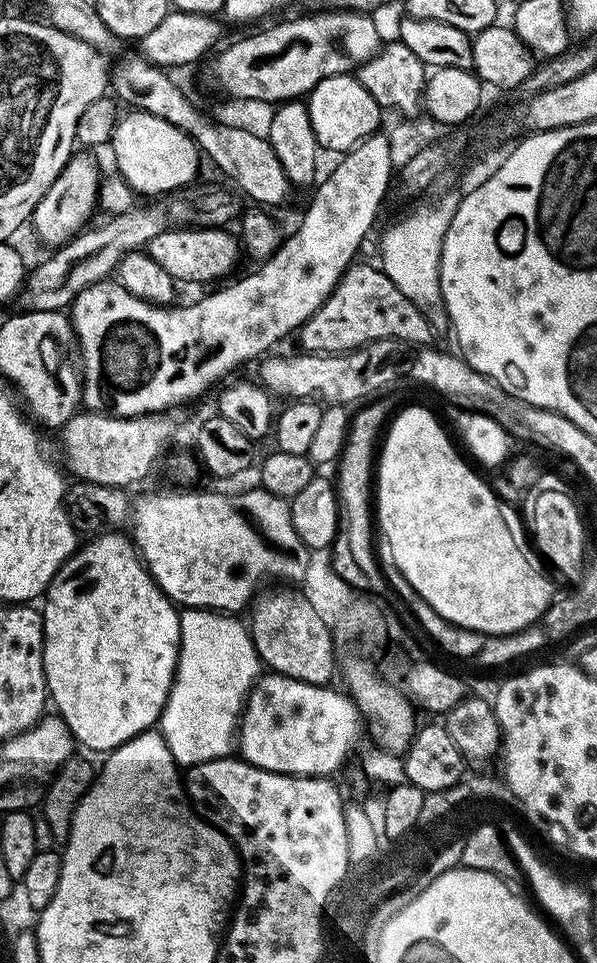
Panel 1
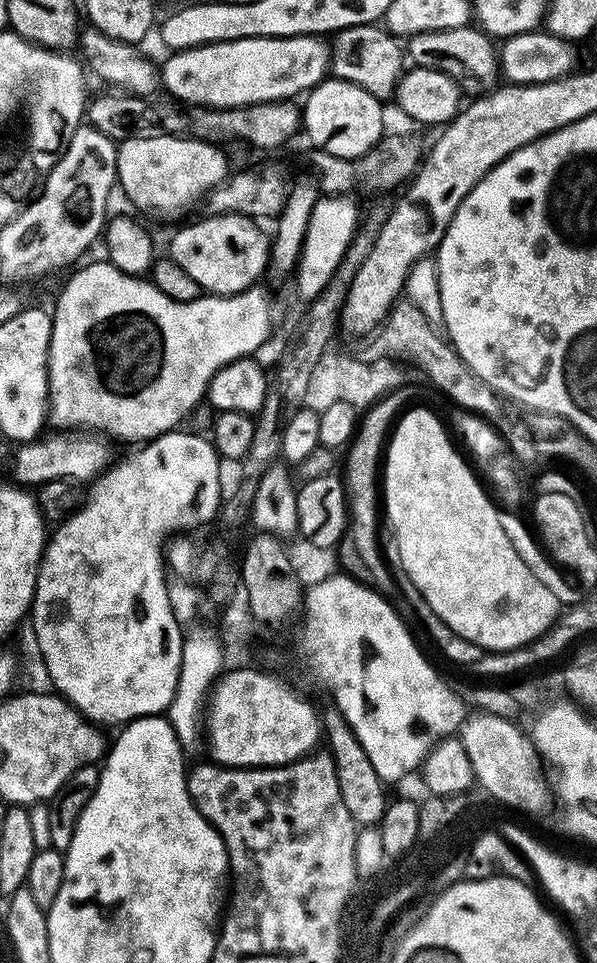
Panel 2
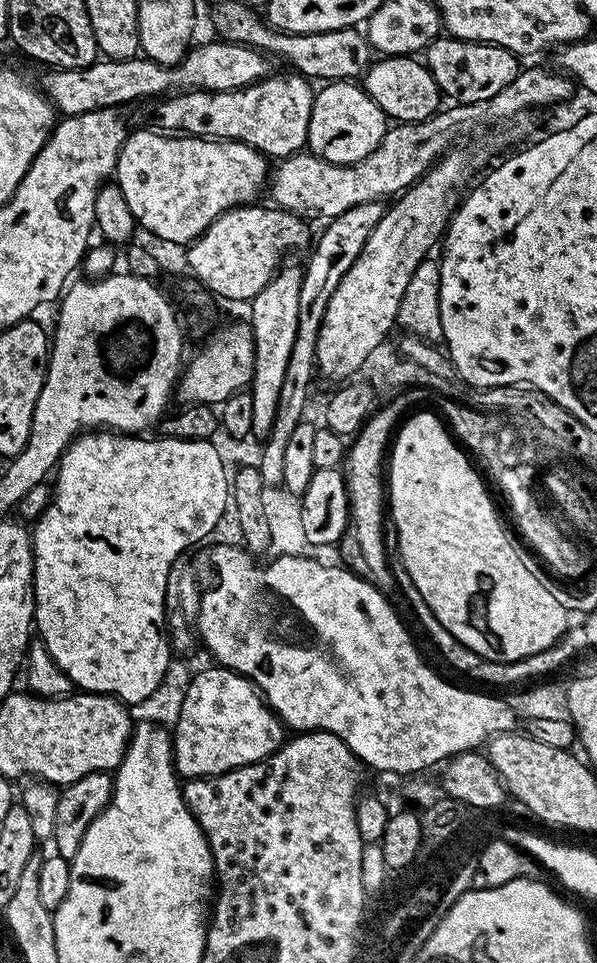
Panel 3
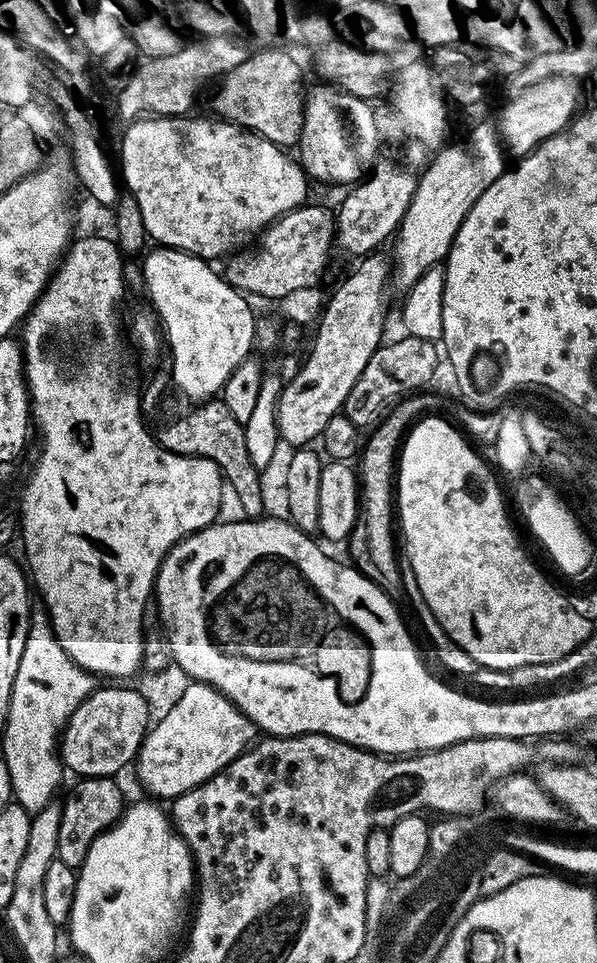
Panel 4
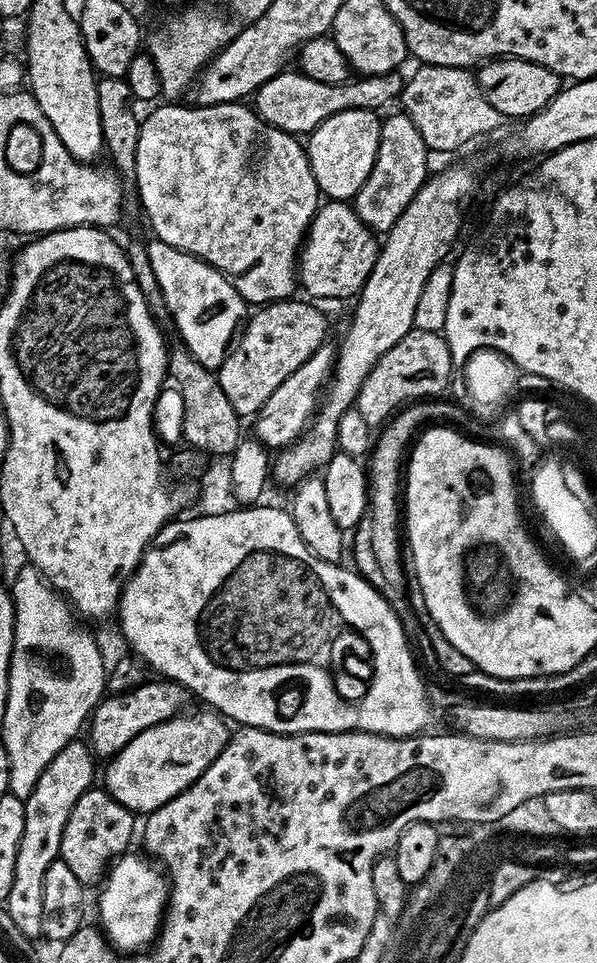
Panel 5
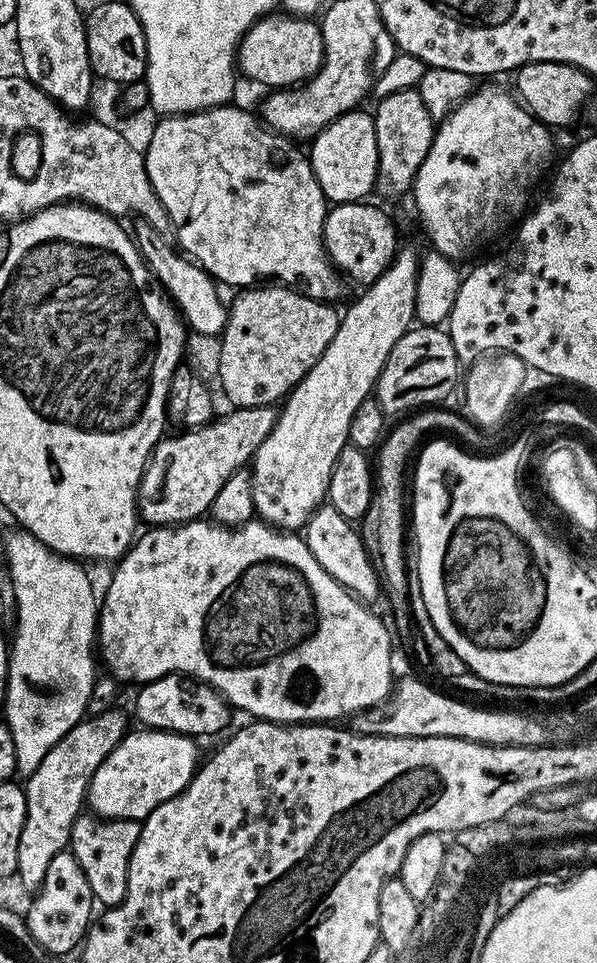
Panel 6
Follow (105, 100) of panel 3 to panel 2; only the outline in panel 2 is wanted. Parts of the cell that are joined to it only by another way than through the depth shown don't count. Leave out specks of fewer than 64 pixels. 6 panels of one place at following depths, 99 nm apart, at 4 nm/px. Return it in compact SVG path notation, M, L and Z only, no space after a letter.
M319 36L286 38L238 38L234 42L214 42L197 48L172 52L159 65L163 91L173 101L197 108L245 108L275 100L291 101L292 96L307 94L330 72L330 44Z

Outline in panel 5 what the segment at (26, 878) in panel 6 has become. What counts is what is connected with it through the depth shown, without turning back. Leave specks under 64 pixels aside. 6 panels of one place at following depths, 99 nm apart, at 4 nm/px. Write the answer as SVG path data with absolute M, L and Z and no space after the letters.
M83 739L71 740L54 762L42 770L42 778L38 778L32 793L23 800L24 833L18 846L18 862L14 862L14 882L10 885L6 907L14 925L28 938L39 937L42 933L42 882L46 878L46 870L50 870L50 862L60 859L62 830L66 830L74 802L82 798L86 789L93 787L95 763L91 747Z

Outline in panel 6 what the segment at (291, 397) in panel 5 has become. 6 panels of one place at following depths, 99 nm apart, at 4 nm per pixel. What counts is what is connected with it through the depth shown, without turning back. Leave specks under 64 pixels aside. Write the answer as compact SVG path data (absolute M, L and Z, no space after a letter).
M266 404L253 408L233 407L217 415L211 423L189 427L181 436L165 435L152 451L152 457L148 459L148 465L144 467L140 479L140 489L136 492L139 519L143 523L145 520L145 525L148 526L175 526L201 519L211 509L214 498L218 498L218 490L222 490L226 478L241 471L255 456L258 446L266 442L266 434L270 434L275 426L277 415L277 409Z

